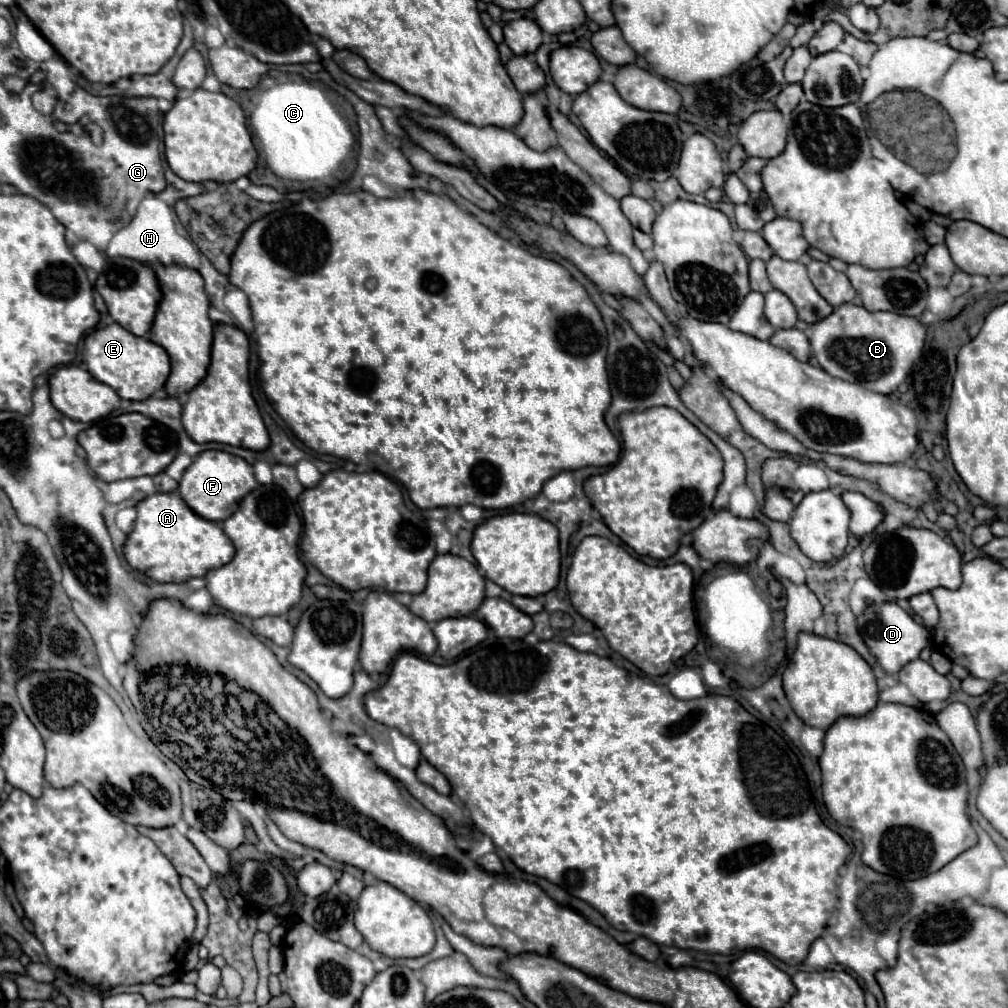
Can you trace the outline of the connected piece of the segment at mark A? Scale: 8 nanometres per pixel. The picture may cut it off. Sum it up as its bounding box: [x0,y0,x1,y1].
[124,491,234,583]

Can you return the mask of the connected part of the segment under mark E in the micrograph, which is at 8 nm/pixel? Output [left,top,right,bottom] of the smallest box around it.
[84,323,170,401]

